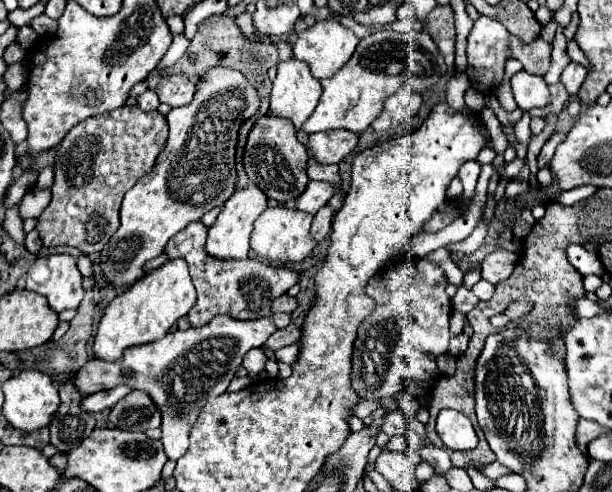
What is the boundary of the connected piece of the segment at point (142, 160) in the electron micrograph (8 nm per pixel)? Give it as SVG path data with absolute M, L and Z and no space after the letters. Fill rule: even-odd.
M122 105L110 113L94 115L78 123L58 145L56 151L56 163L54 163L54 185L52 185L52 203L46 207L46 211L38 217L38 233L44 243L44 247L60 247L70 245L78 247L84 253L98 253L108 243L108 239L116 233L120 227L120 203L128 189L134 187L134 183L144 177L152 167L160 151L166 147L168 139L168 123L166 117L160 111L142 111L138 105Z

